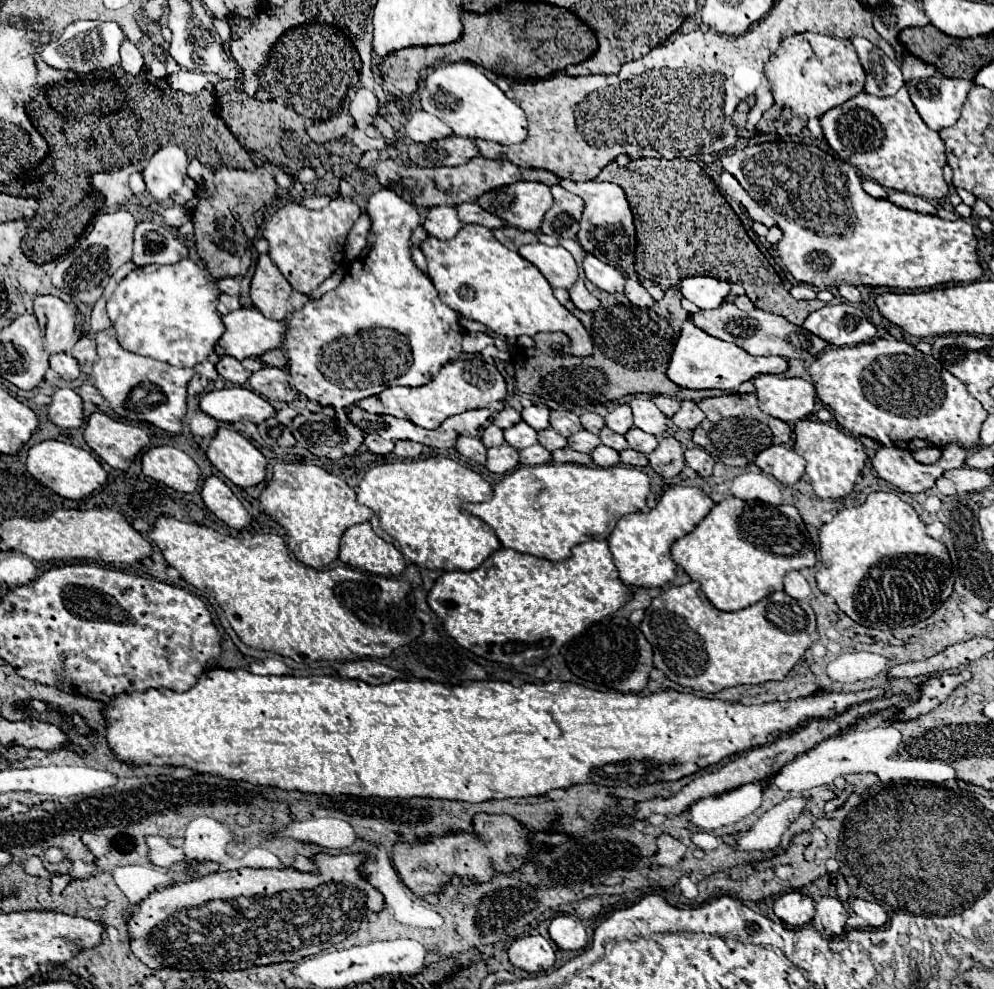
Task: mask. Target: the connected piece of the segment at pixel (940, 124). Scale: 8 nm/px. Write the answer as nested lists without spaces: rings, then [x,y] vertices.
[[[925,77],[913,79],[907,83],[911,101],[925,121],[925,125],[933,131],[941,131],[957,123],[961,107],[971,91],[973,83],[965,79],[939,79]]]

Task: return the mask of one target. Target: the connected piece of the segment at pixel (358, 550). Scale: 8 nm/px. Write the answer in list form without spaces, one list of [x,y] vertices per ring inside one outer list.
[[[371,523],[353,525],[343,533],[339,559],[349,567],[383,577],[397,577],[405,569],[405,557],[375,535]]]

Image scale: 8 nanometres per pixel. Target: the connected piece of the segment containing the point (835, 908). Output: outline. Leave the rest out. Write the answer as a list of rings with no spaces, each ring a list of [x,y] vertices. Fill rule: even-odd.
[[[823,897],[815,905],[815,915],[821,921],[827,935],[841,935],[845,931],[845,921],[849,917],[847,909],[841,905],[837,897]]]

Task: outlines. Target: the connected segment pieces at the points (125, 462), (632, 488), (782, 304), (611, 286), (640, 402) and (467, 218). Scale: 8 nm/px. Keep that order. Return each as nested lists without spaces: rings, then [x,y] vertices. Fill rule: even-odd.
[[[93,413],[85,425],[85,441],[105,463],[125,471],[135,455],[149,445],[149,435],[137,425]]]
[[[547,463],[535,467],[517,467],[511,475],[507,475],[501,483],[495,485],[495,495],[491,501],[467,503],[465,509],[493,527],[503,547],[549,561],[563,561],[571,557],[571,549],[575,545],[591,539],[607,539],[613,527],[617,525],[619,517],[627,513],[647,511],[647,503],[645,503],[647,495],[649,495],[649,477],[635,467],[613,465],[603,469],[603,467],[585,467],[573,463],[559,463],[559,465]]]
[[[643,157],[625,167],[611,163],[597,175],[595,181],[611,181],[625,191],[637,229],[635,271],[643,279],[657,281],[663,289],[677,287],[683,279],[693,275],[709,275],[727,283],[741,283],[755,307],[781,315],[793,325],[803,325],[809,313],[827,304],[845,301],[841,296],[828,303],[819,299],[793,299],[789,291],[785,291],[773,265],[749,239],[737,213],[719,193],[713,179],[695,161]]]
[[[587,255],[585,261],[583,261],[583,269],[585,269],[587,279],[589,279],[595,287],[599,287],[599,289],[603,289],[603,291],[607,291],[607,293],[621,293],[621,291],[623,291],[625,277],[623,277],[615,267],[611,267],[611,265],[599,261],[597,257]]]
[[[635,395],[633,401],[629,403],[629,407],[633,409],[635,427],[639,427],[645,433],[651,433],[655,437],[661,437],[665,433],[667,417],[663,417],[663,413],[659,413],[659,409],[655,407],[655,403],[649,397]]]
[[[459,203],[455,205],[457,209],[457,217],[461,223],[473,223],[473,225],[483,225],[487,229],[495,229],[495,227],[503,227],[505,221],[499,221],[499,217],[487,213],[485,209],[481,209],[477,203]]]

